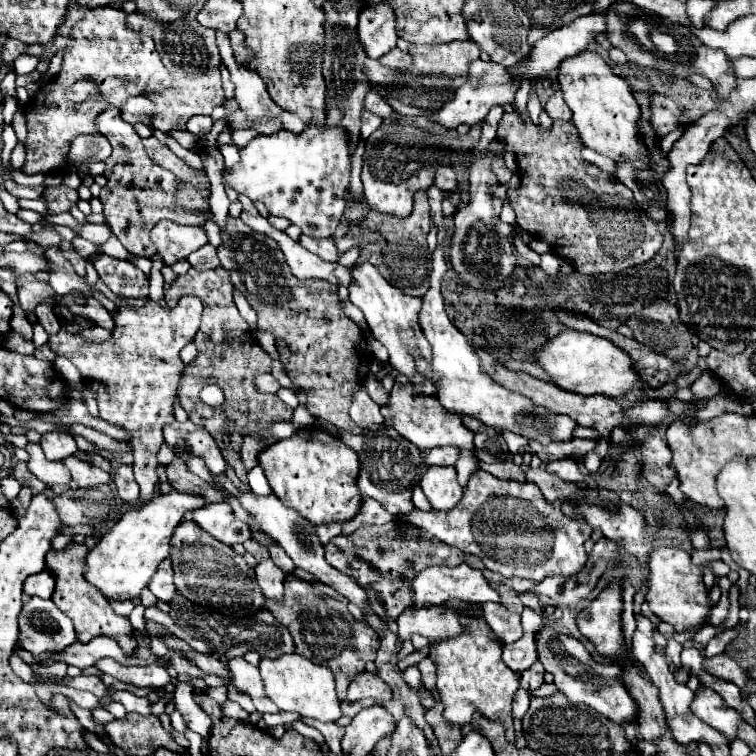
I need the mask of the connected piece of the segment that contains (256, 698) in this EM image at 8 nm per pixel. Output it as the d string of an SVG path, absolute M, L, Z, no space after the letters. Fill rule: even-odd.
M233 657L227 661L227 669L229 669L229 679L233 683L235 689L239 689L241 693L247 693L257 711L259 713L277 713L277 705L265 695L263 691L263 679L259 675L259 669L249 665L243 657Z

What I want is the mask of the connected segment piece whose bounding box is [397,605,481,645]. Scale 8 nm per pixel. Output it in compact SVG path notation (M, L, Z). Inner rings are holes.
M435 605L409 607L397 617L397 625L399 625L397 637L401 639L401 645L407 639L411 639L413 633L427 637L429 641L437 641L437 637L455 637L457 633L461 633L457 613L481 615L481 607L473 605L471 609L465 611L455 611L455 609L445 611L443 607L435 607Z

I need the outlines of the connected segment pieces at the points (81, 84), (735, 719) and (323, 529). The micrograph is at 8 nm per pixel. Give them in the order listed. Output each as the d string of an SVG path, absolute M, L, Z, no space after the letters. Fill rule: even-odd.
M87 79L85 81L77 81L73 85L73 89L69 89L69 99L73 99L75 103L83 103L85 99L89 99L93 95L97 95L97 89L95 89L93 81L87 81Z
M709 687L697 689L697 697L693 699L693 713L697 713L697 717L701 717L701 721L711 725L713 729L723 733L729 741L737 739L739 723L745 723L743 715L729 707L721 699L721 695L717 695Z
M323 523L323 525L317 525L317 535L319 535L323 545L329 543L339 533L341 533L341 523Z

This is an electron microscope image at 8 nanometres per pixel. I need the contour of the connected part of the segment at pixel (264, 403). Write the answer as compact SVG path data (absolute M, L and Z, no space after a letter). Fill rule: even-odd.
M217 267L211 271L189 269L185 275L179 275L169 285L169 289L165 289L165 303L167 303L167 307L173 307L177 303L177 297L183 297L183 295L197 295L203 301L203 307L205 307L203 321L201 321L201 327L195 335L195 345L199 349L199 355L193 361L193 365L186 366L180 377L177 397L180 405L183 405L183 409L189 413L189 419L193 423L205 427L211 433L211 437L219 445L227 465L233 465L233 471L245 483L247 481L247 469L243 467L241 457L239 457L239 449L243 443L241 429L247 423L265 427L277 419L291 419L293 409L289 409L277 395L261 393L253 383L253 377L256 375L271 372L273 365L271 355L263 347L259 347L257 343L227 337L227 327L237 331L237 333L249 335L249 325L239 315L231 293L233 293L233 285L229 283L229 273L225 273L223 267ZM212 384L222 389L224 393L221 407L209 407L199 399L202 388Z

